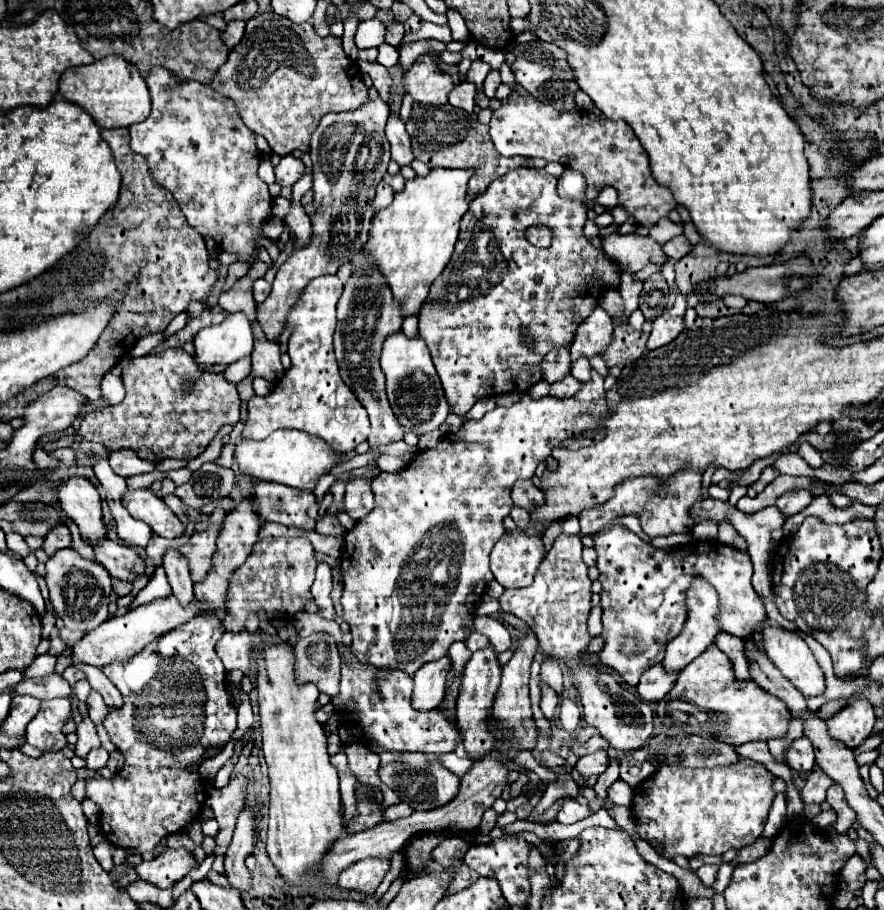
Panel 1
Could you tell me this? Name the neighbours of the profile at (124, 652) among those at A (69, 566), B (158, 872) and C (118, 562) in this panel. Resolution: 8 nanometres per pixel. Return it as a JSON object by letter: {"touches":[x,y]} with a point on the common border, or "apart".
{"A":{"touches":[94,627]},"B":"apart","C":"apart"}

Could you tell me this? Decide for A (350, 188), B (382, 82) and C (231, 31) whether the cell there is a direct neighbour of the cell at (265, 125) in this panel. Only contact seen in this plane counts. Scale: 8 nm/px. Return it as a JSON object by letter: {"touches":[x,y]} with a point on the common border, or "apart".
{"A":{"touches":[328,113]},"B":{"touches":[358,67]},"C":{"touches":[242,36]}}

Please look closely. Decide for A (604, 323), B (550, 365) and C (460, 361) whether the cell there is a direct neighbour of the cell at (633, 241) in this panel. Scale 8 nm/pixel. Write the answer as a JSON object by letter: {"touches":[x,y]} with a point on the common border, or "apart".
{"A":"apart","B":"apart","C":{"touches":[611,260]}}

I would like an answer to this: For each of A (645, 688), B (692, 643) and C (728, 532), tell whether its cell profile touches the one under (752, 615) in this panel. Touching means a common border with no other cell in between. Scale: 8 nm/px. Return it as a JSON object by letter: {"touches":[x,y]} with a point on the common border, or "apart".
{"A":{"touches":[645,670]},"B":{"touches":[687,609]},"C":{"touches":[729,545]}}

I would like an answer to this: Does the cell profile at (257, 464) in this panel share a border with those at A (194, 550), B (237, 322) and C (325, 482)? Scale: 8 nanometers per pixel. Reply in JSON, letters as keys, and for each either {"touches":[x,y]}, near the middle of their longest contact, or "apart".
{"A":"apart","B":"apart","C":{"touches":[318,478]}}

